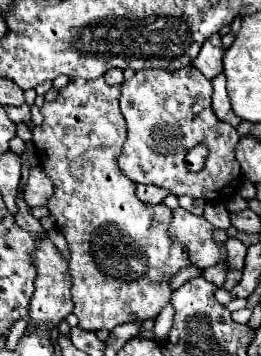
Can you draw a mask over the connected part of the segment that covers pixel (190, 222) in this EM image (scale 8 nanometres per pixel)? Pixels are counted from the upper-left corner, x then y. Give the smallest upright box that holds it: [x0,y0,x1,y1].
[169,207,227,269]

